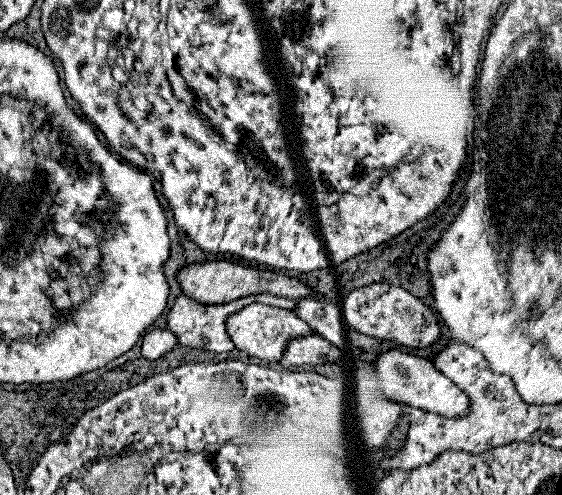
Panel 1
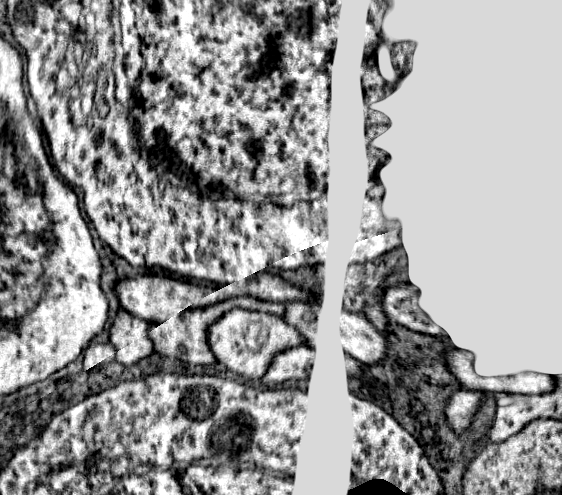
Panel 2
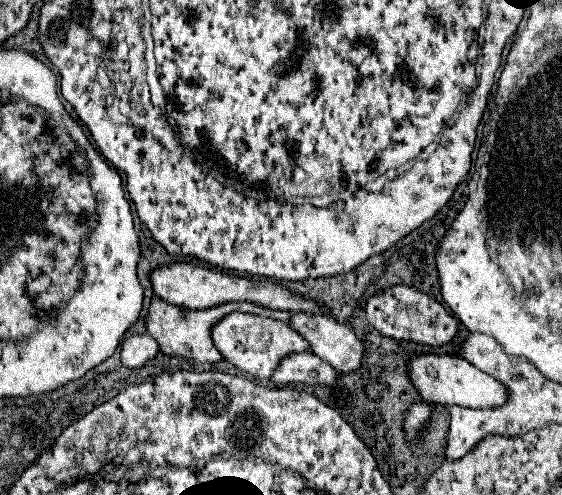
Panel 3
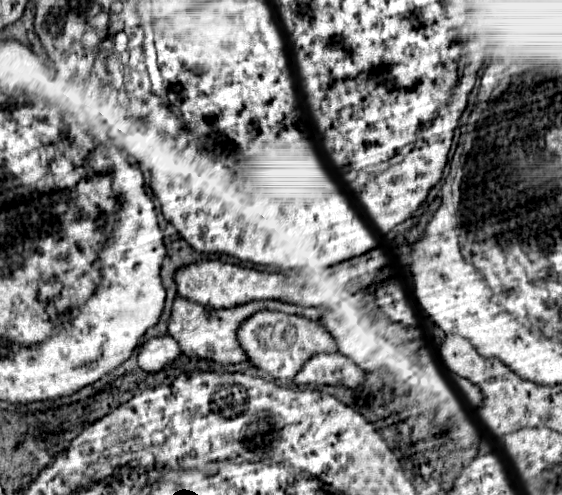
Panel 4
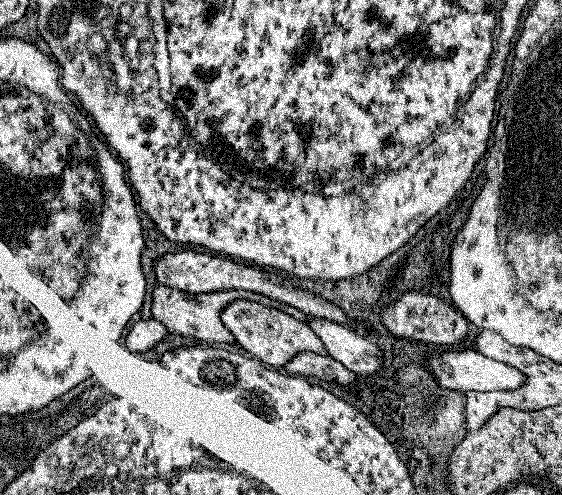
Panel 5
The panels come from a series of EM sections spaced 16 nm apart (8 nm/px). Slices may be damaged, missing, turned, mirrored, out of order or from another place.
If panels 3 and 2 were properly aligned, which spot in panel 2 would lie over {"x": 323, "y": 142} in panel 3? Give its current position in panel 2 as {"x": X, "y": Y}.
{"x": 291, "y": 143}

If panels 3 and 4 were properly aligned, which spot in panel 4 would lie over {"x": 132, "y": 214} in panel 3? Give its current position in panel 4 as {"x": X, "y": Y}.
{"x": 156, "y": 213}

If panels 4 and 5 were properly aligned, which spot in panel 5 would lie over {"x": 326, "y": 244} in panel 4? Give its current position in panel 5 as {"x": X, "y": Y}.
{"x": 328, "y": 256}

